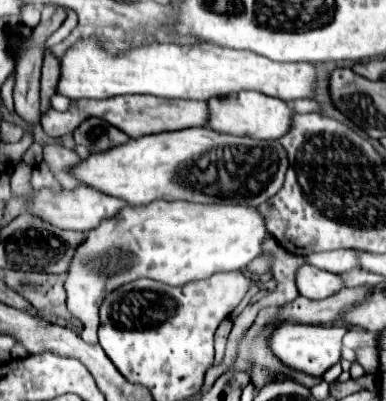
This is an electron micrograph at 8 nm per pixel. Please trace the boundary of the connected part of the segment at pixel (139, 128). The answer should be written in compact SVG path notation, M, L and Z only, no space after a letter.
M120 95L120 97L110 97L110 99L78 99L72 101L68 111L56 111L50 109L46 115L41 117L41 126L46 135L50 137L62 137L66 133L72 133L82 121L88 117L100 117L108 121L110 125L122 129L128 133L128 137L144 137L144 135L154 135L154 133L164 133L164 131L178 131L178 129L188 129L188 127L204 127L210 117L210 109L206 101L184 101L184 99L162 99L154 95Z

